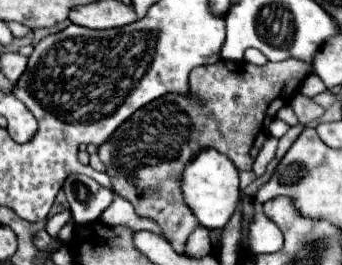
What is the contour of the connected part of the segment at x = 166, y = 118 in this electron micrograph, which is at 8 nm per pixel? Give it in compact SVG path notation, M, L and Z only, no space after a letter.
M219 60L215 64L197 66L189 74L189 92L187 94L167 94L139 108L127 122L123 122L115 134L99 146L99 158L107 166L107 174L113 182L117 194L127 198L137 214L155 214L155 222L163 226L179 226L183 234L191 234L199 228L199 220L191 214L187 202L181 194L181 176L187 162L201 148L215 148L221 154L229 156L239 170L251 170L261 146L269 136L269 122L275 118L277 110L291 102L295 90L301 86L309 74L309 66L301 60L283 60L267 62L263 66L253 66L249 62L227 62Z

